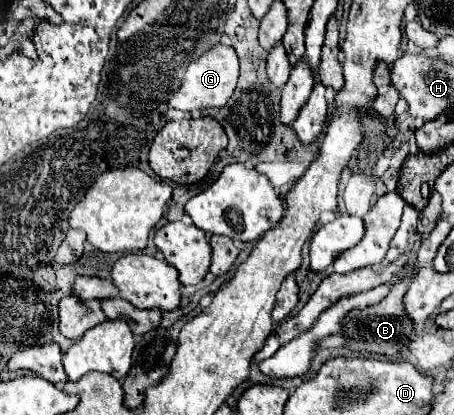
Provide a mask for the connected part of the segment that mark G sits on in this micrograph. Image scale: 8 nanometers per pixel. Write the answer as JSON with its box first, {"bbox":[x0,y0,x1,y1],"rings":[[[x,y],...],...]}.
{"bbox":[170,44,238,112],"rings":[[[216,44],[208,52],[204,52],[198,60],[188,64],[186,76],[182,80],[182,86],[174,92],[170,98],[170,106],[176,110],[192,112],[192,110],[204,110],[204,108],[220,108],[226,106],[228,98],[232,96],[238,80],[238,56],[232,46]]]}

